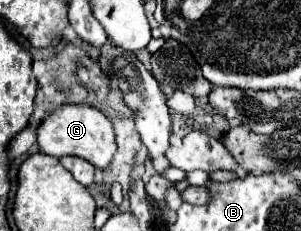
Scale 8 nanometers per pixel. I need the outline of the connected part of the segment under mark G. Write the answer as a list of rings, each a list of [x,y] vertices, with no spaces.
[[[64,104],[56,108],[50,116],[46,116],[38,126],[38,146],[40,146],[40,152],[56,158],[68,156],[68,154],[80,156],[92,162],[98,170],[104,170],[116,152],[110,120],[100,110],[90,108],[86,104]]]

